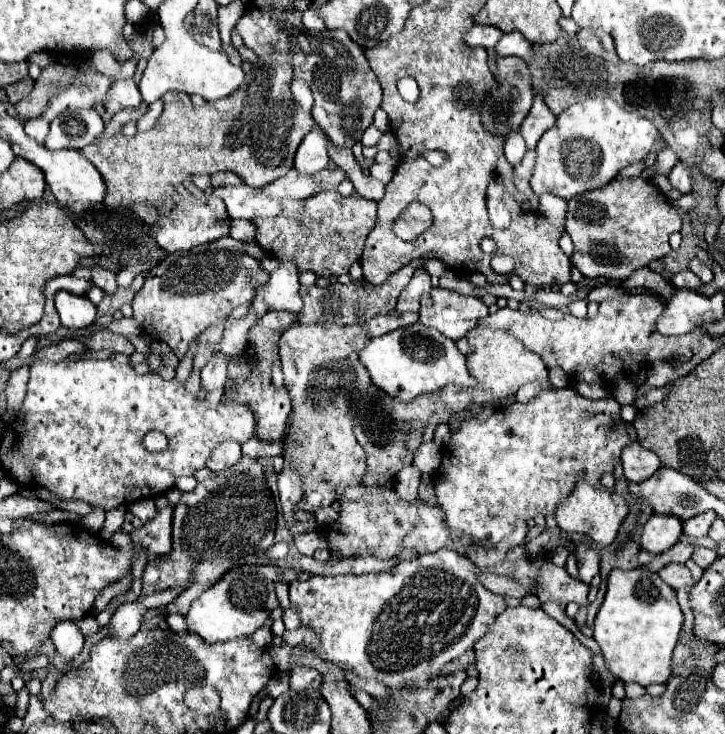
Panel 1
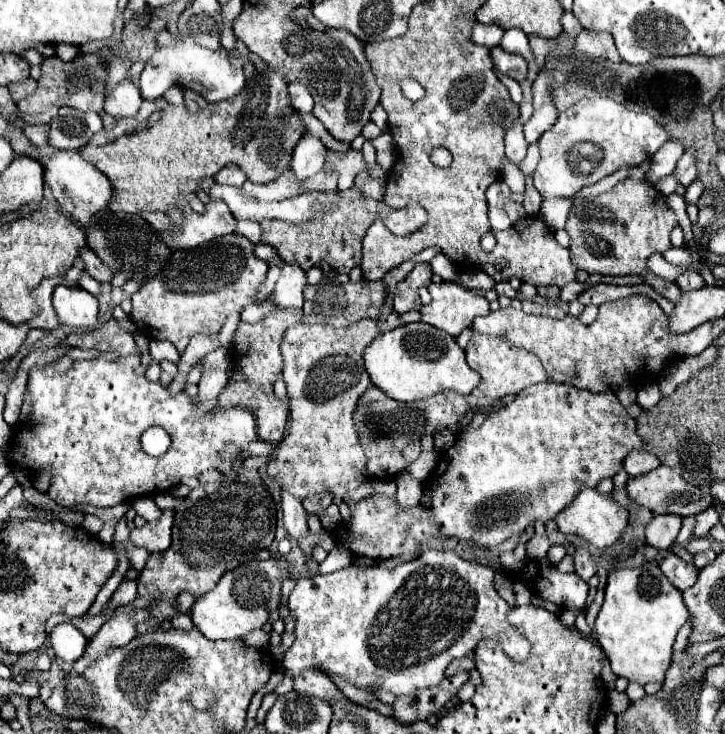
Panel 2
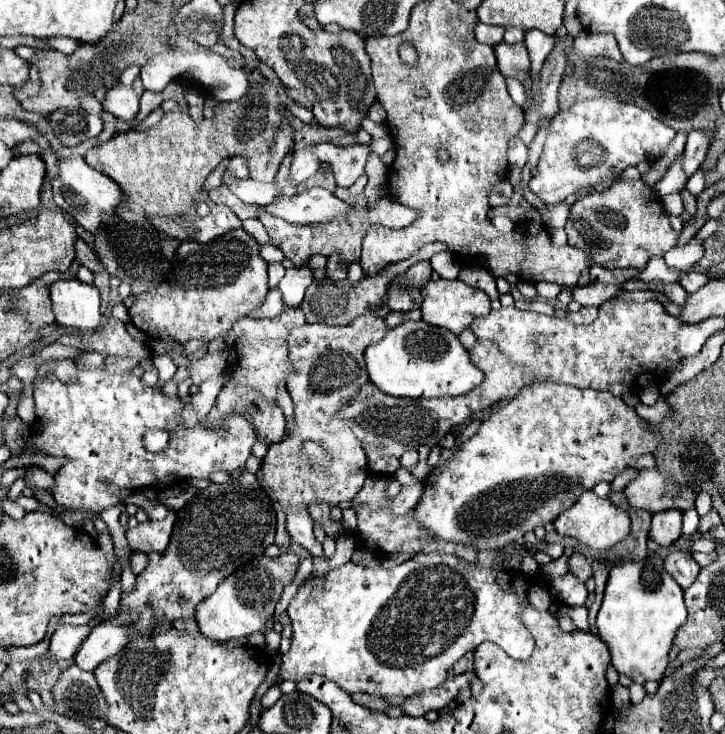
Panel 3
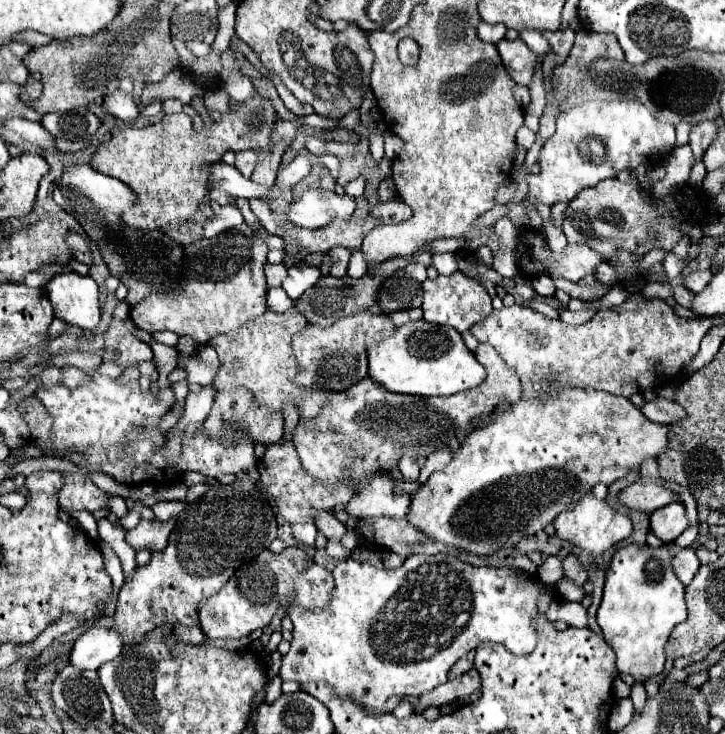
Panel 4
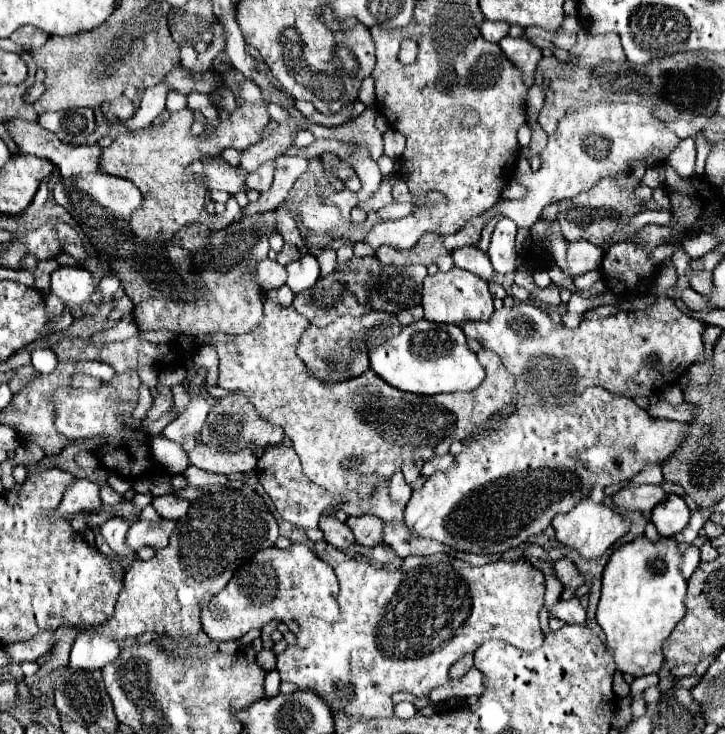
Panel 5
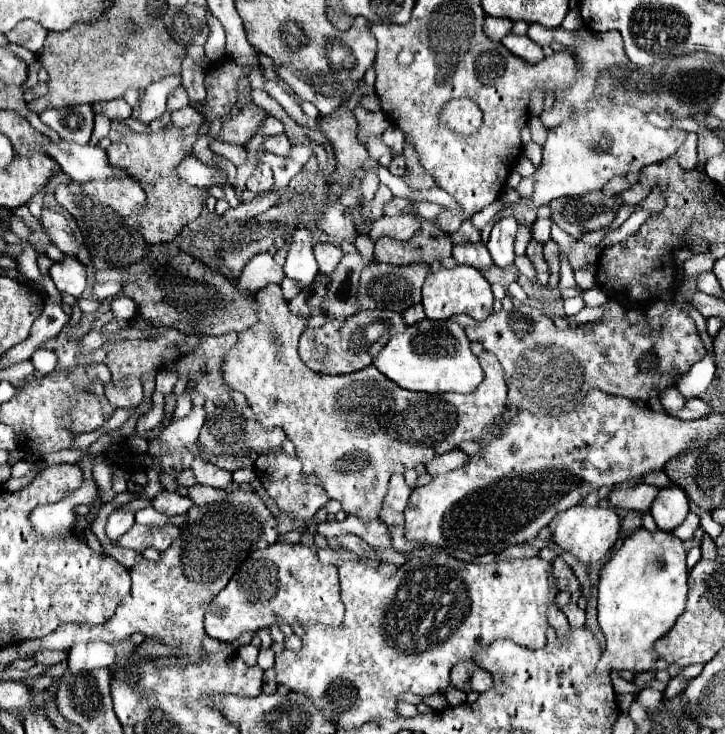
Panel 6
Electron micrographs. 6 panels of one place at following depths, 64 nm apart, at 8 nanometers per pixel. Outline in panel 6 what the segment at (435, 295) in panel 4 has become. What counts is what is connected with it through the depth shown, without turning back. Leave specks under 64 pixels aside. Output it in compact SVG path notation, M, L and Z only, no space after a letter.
M456 266L456 268L442 268L426 278L422 286L422 306L428 320L450 320L458 314L466 314L474 320L486 320L492 314L492 290L488 280L472 266Z

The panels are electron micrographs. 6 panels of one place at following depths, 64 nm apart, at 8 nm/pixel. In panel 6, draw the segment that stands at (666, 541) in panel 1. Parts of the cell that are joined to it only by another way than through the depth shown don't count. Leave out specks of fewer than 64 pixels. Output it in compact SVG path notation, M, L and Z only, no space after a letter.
M680 486L662 488L654 500L650 514L662 532L672 532L688 516L688 498Z

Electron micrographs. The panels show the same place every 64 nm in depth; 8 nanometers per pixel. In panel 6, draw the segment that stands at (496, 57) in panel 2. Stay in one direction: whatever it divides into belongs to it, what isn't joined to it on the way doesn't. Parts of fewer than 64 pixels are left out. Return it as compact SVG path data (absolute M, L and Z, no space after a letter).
M508 34L508 36L504 36L502 44L504 44L514 56L520 56L520 58L522 58L524 62L528 62L528 64L536 64L536 62L540 62L540 60L544 58L542 48L540 48L536 42L532 42L528 36Z

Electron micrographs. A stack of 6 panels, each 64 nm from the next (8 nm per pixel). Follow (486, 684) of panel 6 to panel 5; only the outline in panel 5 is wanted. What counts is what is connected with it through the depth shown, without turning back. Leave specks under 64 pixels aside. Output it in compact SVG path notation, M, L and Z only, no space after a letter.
M472 668L466 676L462 676L460 680L450 680L448 684L440 686L440 688L434 688L430 694L428 694L428 700L432 704L438 704L438 702L446 702L450 698L468 698L468 696L480 696L484 692L484 678L482 678L482 672Z

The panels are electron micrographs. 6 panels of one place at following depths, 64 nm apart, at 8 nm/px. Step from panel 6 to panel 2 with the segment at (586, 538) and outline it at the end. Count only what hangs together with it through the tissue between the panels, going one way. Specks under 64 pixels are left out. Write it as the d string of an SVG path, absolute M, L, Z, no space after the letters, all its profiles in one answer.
M584 486L572 500L572 504L564 510L558 512L558 516L554 518L558 524L558 530L564 534L576 534L582 536L584 540L588 540L590 544L594 544L596 548L608 548L612 546L618 536L622 534L622 530L626 528L628 522L628 510L624 506L620 506L612 494L602 494L596 488L588 488Z

